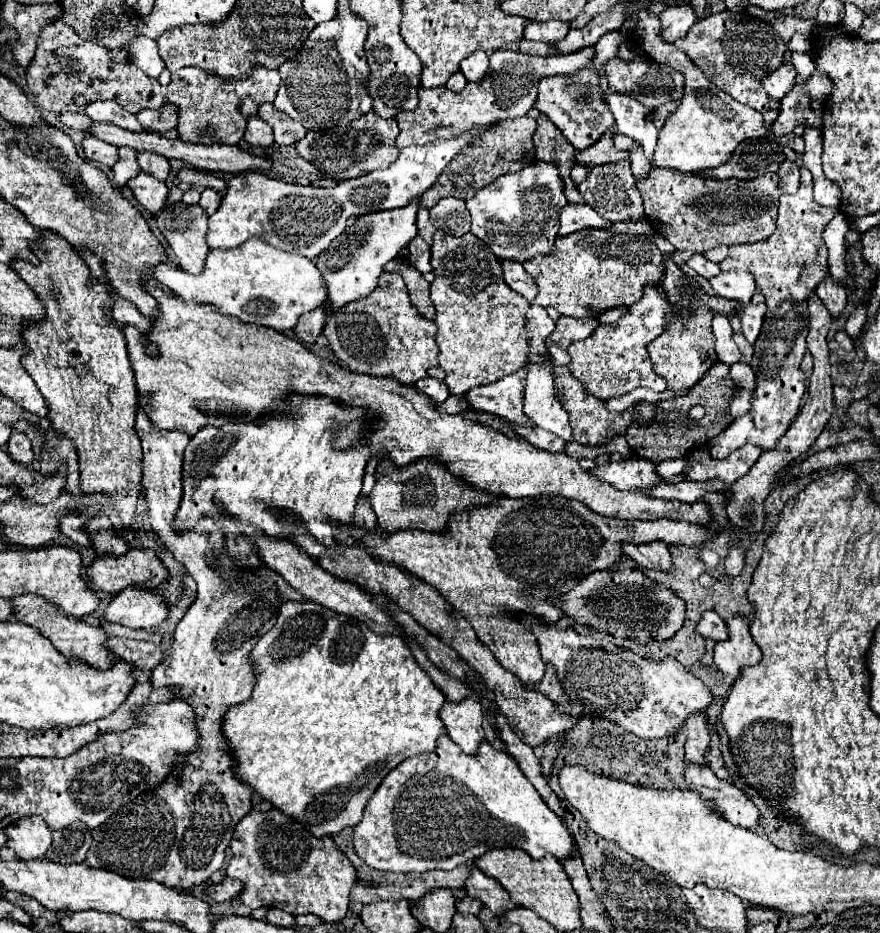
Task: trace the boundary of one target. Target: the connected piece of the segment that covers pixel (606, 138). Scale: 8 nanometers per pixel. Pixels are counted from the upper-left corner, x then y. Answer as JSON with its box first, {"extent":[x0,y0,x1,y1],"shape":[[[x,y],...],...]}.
{"extent":[577,130,629,166],"shape":[[[607,130],[607,134],[603,134],[603,138],[591,146],[591,150],[583,150],[583,154],[577,154],[577,162],[585,164],[585,166],[599,166],[599,164],[607,164],[607,162],[619,162],[629,158],[629,152],[619,152],[613,146],[613,130]]]}

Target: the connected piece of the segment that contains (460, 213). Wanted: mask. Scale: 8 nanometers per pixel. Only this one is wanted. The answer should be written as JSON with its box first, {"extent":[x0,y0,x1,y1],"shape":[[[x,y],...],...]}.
{"extent":[429,198,469,236],"shape":[[[441,198],[431,210],[429,210],[431,224],[437,230],[443,230],[447,236],[463,236],[469,232],[469,214],[463,200],[457,198]]]}

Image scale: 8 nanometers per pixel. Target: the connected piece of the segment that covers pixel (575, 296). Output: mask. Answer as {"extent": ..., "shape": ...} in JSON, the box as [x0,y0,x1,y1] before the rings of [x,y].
{"extent":[523,222,665,318],"shape":[[[617,222],[611,230],[581,230],[555,240],[555,254],[533,258],[523,268],[533,276],[539,294],[533,304],[555,308],[563,316],[597,318],[613,306],[639,302],[647,282],[661,282],[665,274],[663,254],[655,246],[655,234],[647,234],[643,222]]]}

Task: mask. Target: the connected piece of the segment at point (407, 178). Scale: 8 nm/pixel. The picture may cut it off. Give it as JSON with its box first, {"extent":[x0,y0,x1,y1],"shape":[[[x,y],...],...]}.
{"extent":[207,126,489,260],"shape":[[[473,126],[455,138],[439,138],[423,146],[407,146],[389,168],[341,180],[341,184],[331,188],[297,186],[273,180],[259,172],[241,172],[227,182],[227,192],[219,210],[209,216],[207,242],[211,248],[237,248],[245,240],[257,236],[283,252],[295,252],[313,260],[347,228],[347,220],[371,212],[401,208],[413,196],[421,196],[435,184],[443,168],[461,150],[475,144],[487,128],[489,126]]]}

